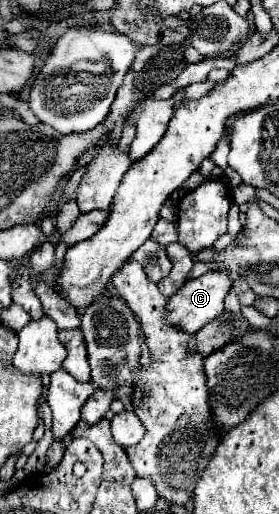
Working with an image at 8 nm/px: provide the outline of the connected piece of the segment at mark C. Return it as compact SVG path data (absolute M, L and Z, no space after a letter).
M211 270L199 278L189 278L167 302L167 322L177 324L185 332L199 332L207 322L223 312L223 300L231 290L229 270Z

